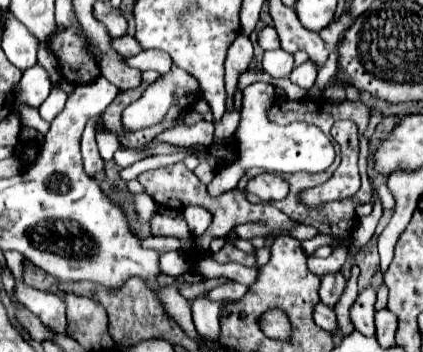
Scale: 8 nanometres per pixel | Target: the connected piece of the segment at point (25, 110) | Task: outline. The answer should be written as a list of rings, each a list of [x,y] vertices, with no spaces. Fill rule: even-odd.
[[[21,107],[21,117],[23,117],[23,127],[33,127],[41,135],[45,135],[49,131],[49,123],[41,119],[41,115],[37,113],[37,109],[33,109],[33,107]]]

